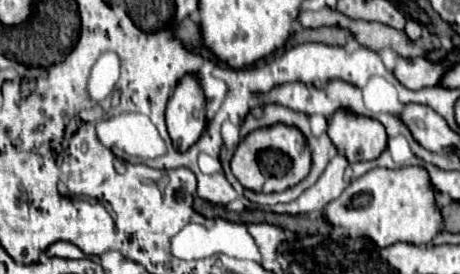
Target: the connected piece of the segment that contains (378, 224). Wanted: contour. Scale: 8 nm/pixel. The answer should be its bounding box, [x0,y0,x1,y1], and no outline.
[324,168,442,248]

